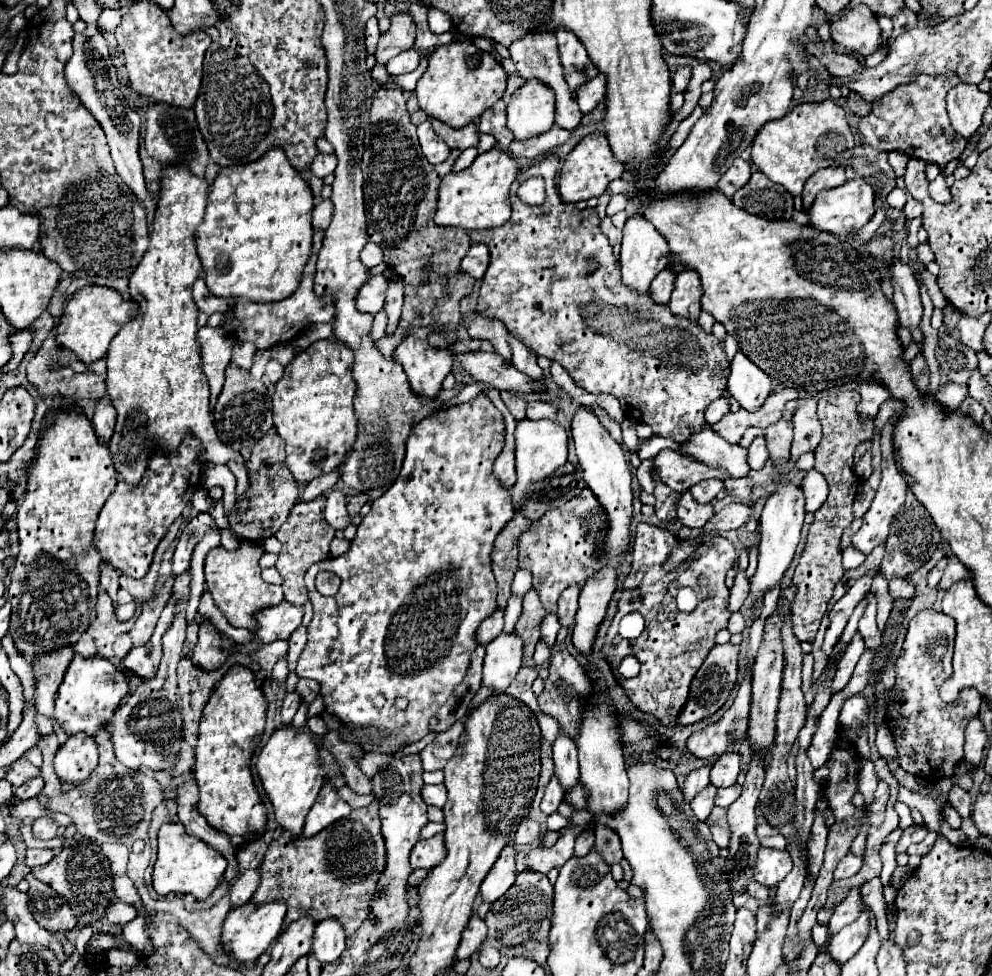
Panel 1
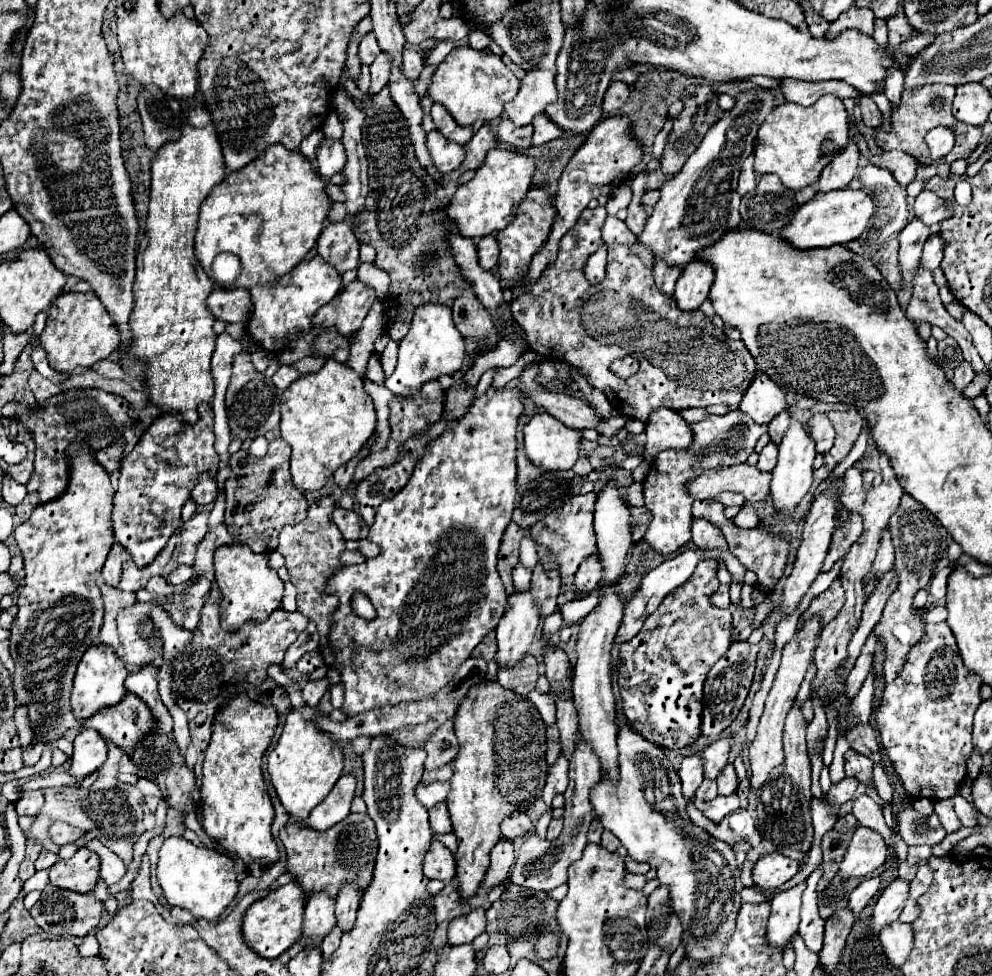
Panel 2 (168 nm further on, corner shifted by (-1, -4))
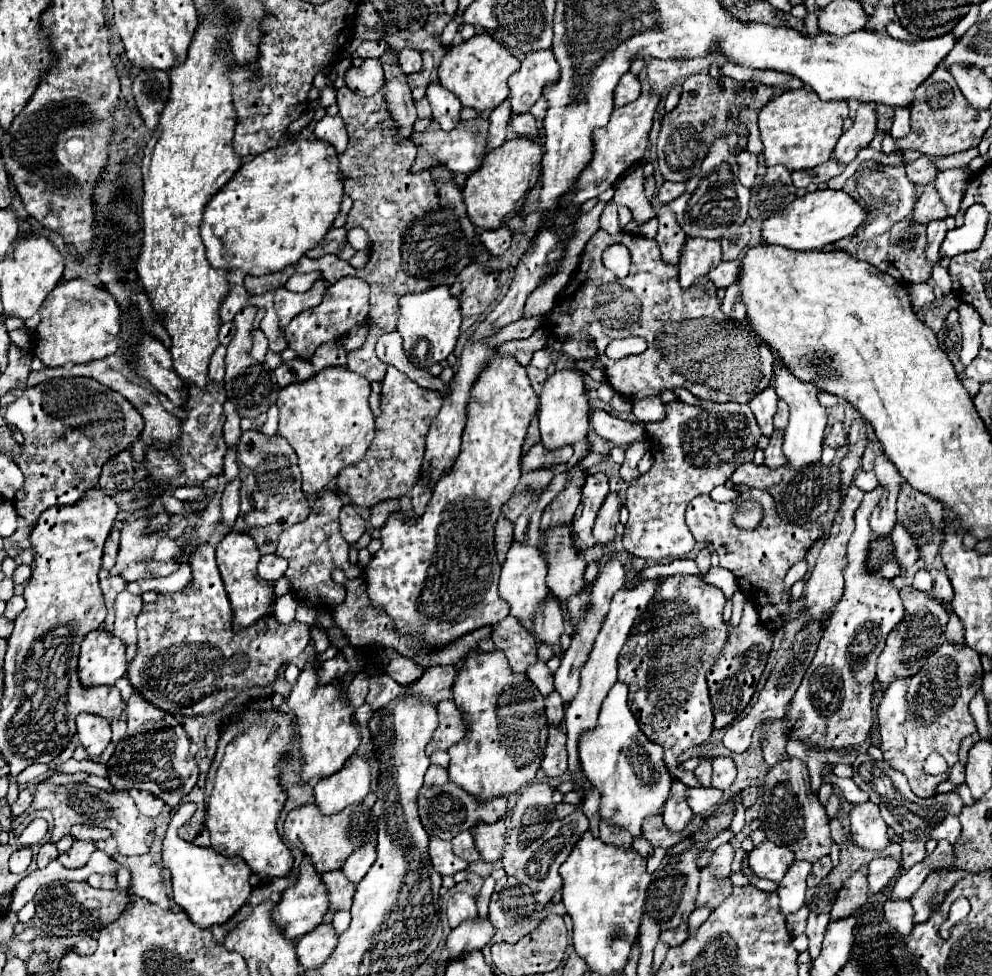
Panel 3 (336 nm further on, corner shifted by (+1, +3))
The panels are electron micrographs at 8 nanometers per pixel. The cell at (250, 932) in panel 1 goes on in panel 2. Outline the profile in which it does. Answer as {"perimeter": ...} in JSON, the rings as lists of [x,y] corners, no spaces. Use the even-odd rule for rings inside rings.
{"perimeter":[[[287,883],[277,891],[271,891],[265,899],[259,899],[257,903],[253,903],[243,919],[243,935],[247,943],[255,949],[255,953],[259,953],[265,959],[277,959],[293,943],[297,943],[303,931],[305,903],[307,903],[307,897],[299,883]]]}

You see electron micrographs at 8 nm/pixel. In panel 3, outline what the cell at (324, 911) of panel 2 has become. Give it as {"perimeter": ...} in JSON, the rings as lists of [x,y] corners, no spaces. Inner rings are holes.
{"perimeter":[[[325,872],[321,874],[323,884],[327,888],[327,900],[329,900],[329,912],[339,912],[339,910],[349,910],[355,886],[347,882],[347,878],[337,872]]]}

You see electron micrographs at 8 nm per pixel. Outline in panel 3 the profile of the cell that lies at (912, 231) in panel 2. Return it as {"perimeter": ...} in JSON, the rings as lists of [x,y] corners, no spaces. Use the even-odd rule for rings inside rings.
{"perimeter":[[[933,182],[925,186],[925,192],[919,196],[915,208],[913,208],[913,222],[927,226],[929,222],[937,218],[945,218],[945,206],[941,206],[941,200],[937,198],[937,192],[933,188]]]}

